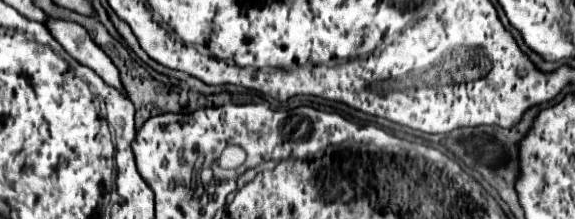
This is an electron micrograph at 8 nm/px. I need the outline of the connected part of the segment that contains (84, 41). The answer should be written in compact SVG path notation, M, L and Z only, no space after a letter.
M47 17L45 25L51 31L51 35L67 49L67 53L73 59L77 59L81 65L91 67L97 75L101 75L105 79L105 83L123 91L117 67L93 43L93 39L89 37L85 27L81 27L79 23L73 23L73 21L63 21L63 19L53 19L53 17Z

